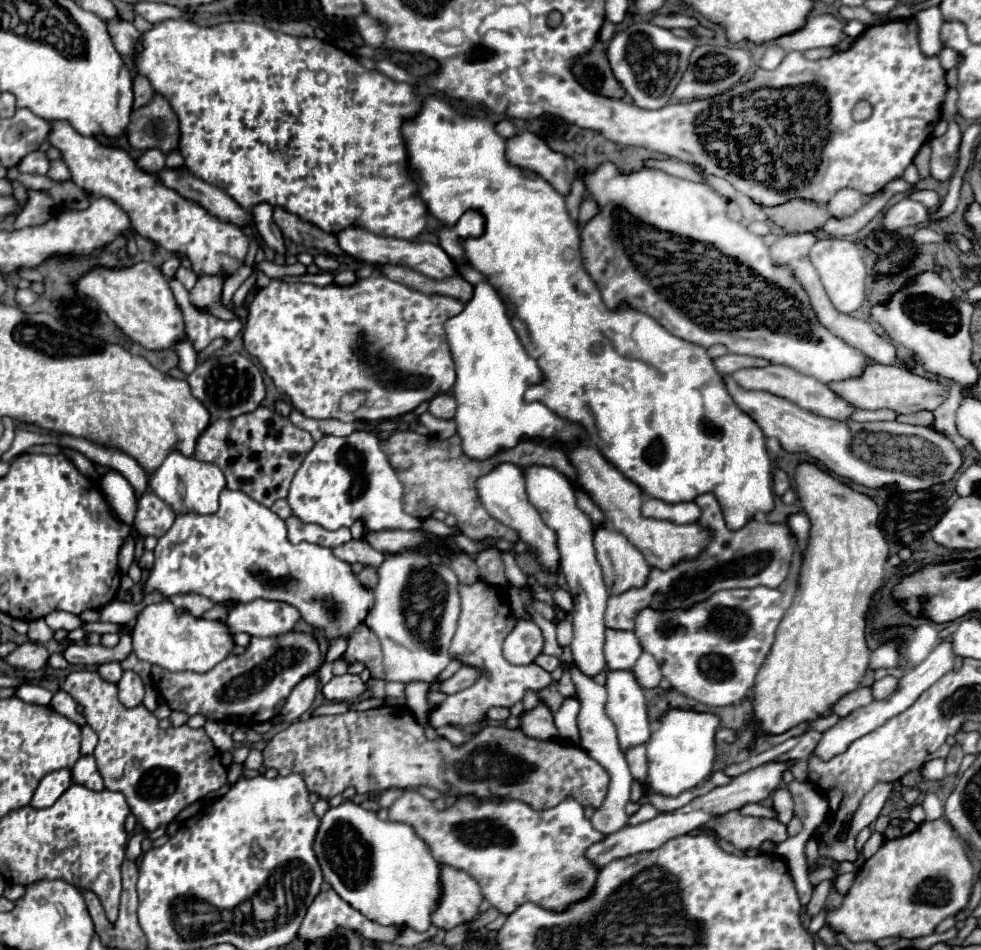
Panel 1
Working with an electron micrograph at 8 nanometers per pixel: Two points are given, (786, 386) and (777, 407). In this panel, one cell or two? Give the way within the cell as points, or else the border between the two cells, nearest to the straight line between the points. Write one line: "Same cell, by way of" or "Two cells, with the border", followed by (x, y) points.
Two cells, with the border (755, 390), (770, 392), (806, 410)

